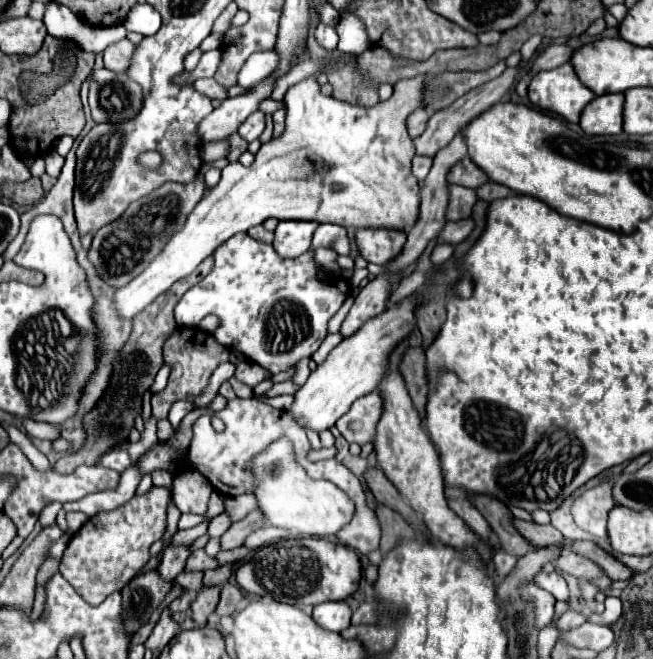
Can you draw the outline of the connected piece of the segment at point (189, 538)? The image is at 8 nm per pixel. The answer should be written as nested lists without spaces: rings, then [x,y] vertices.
[[[203,521],[201,525],[197,525],[197,527],[191,527],[191,529],[187,529],[187,531],[177,531],[175,535],[173,535],[173,541],[171,541],[171,545],[173,547],[185,547],[185,545],[191,545],[197,537],[201,537],[201,535],[205,535],[205,531],[207,531],[207,523],[209,521]]]

